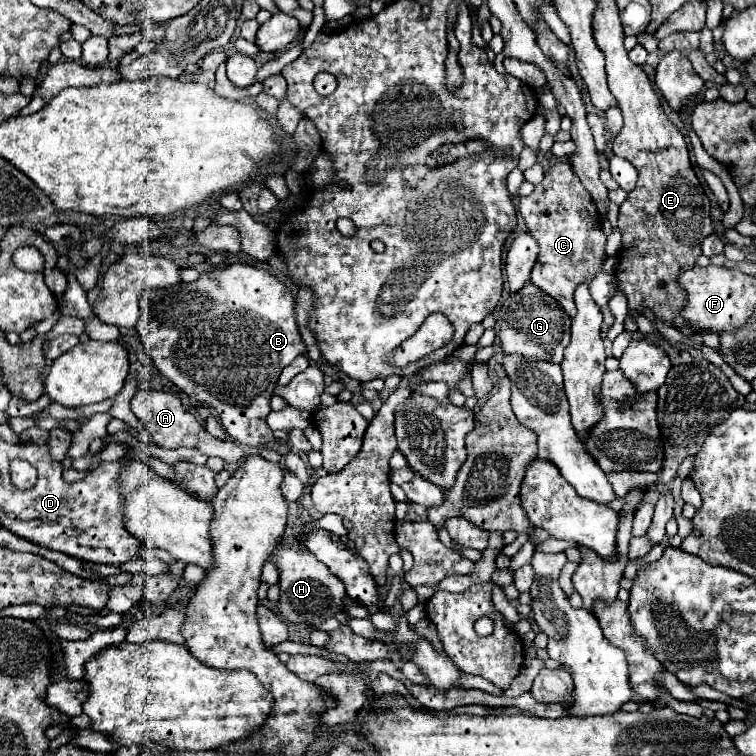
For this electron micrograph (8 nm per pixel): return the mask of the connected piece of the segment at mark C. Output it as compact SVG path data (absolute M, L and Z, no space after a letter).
M555 162L543 182L535 190L519 200L519 214L539 244L539 256L531 270L531 282L545 294L553 296L569 316L575 316L573 292L581 282L591 282L601 266L605 254L605 236L601 232L601 220L597 208L573 174L569 162Z

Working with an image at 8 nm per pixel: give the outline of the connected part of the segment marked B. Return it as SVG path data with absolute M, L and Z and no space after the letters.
M231 264L205 272L191 284L181 282L161 290L147 290L141 298L143 316L135 329L157 370L193 400L215 408L225 432L235 442L256 448L265 445L279 454L287 454L289 448L275 442L265 418L271 412L269 400L281 370L305 352L305 342L295 322L295 304L293 292L267 270L249 264Z

